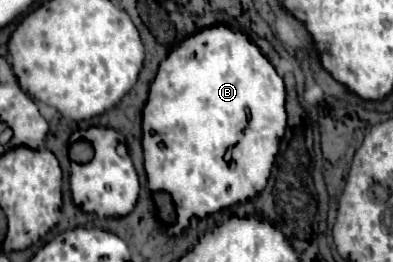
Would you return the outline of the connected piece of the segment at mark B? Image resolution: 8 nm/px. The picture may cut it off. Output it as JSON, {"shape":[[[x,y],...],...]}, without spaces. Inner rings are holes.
{"shape":[[[214,25],[188,37],[160,63],[148,103],[142,111],[142,148],[148,187],[152,191],[168,191],[176,203],[178,223],[170,227],[170,235],[180,235],[190,225],[192,217],[204,219],[208,213],[216,213],[218,189],[228,193],[224,209],[238,201],[248,201],[264,189],[286,129],[284,97],[284,81],[272,63],[246,35],[224,25]],[[180,121],[192,121],[198,123],[198,127],[190,127],[190,131],[180,129]],[[228,149],[232,153],[230,161],[224,159]]]}

